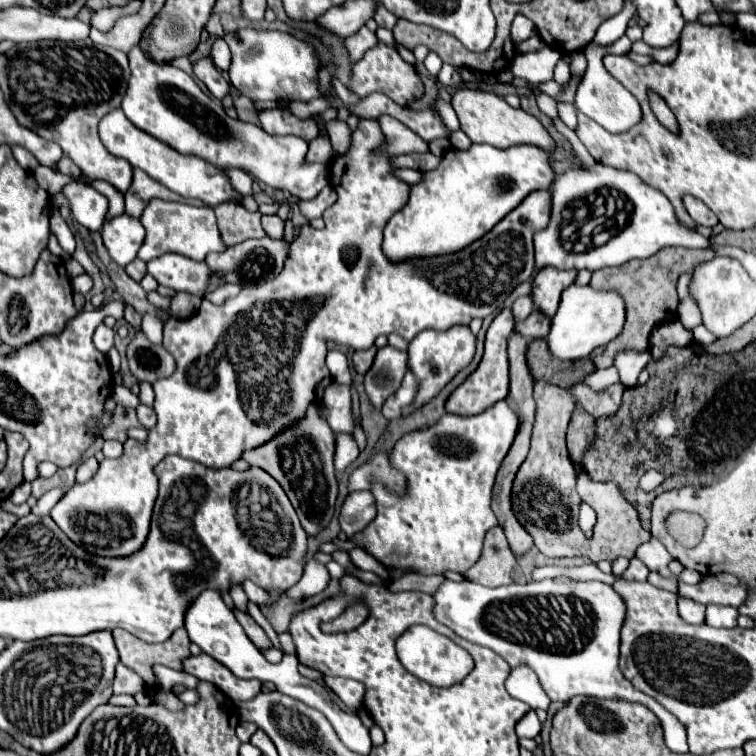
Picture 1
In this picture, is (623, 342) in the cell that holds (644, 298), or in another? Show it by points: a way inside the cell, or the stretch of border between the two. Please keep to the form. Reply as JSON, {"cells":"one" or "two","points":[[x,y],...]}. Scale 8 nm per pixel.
{"cells":"one","points":[[643,313]]}

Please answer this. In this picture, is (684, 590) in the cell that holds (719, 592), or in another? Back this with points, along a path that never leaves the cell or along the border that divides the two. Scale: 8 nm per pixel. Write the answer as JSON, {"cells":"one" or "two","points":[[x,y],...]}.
{"cells":"one","points":[[708,594]]}

